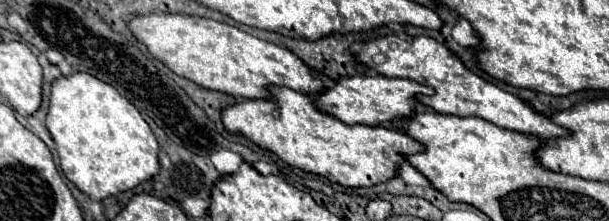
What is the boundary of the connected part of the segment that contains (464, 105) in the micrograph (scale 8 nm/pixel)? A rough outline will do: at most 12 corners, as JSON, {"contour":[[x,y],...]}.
{"contour":[[430,36],[370,40],[358,60],[432,86],[420,102],[498,128],[560,138],[516,94],[480,78]]}

